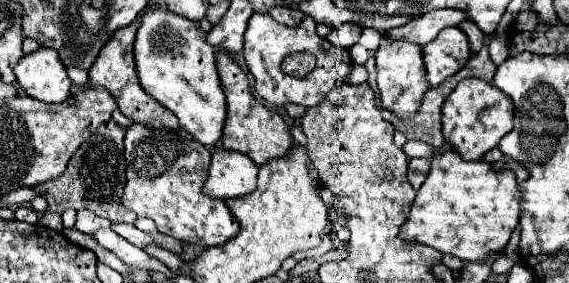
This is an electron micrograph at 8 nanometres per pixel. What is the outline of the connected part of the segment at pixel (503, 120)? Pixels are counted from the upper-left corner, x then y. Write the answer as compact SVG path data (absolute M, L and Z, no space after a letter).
M462 80L442 106L442 134L446 142L466 160L480 160L488 150L496 148L500 138L512 130L514 106L502 90L484 80Z

